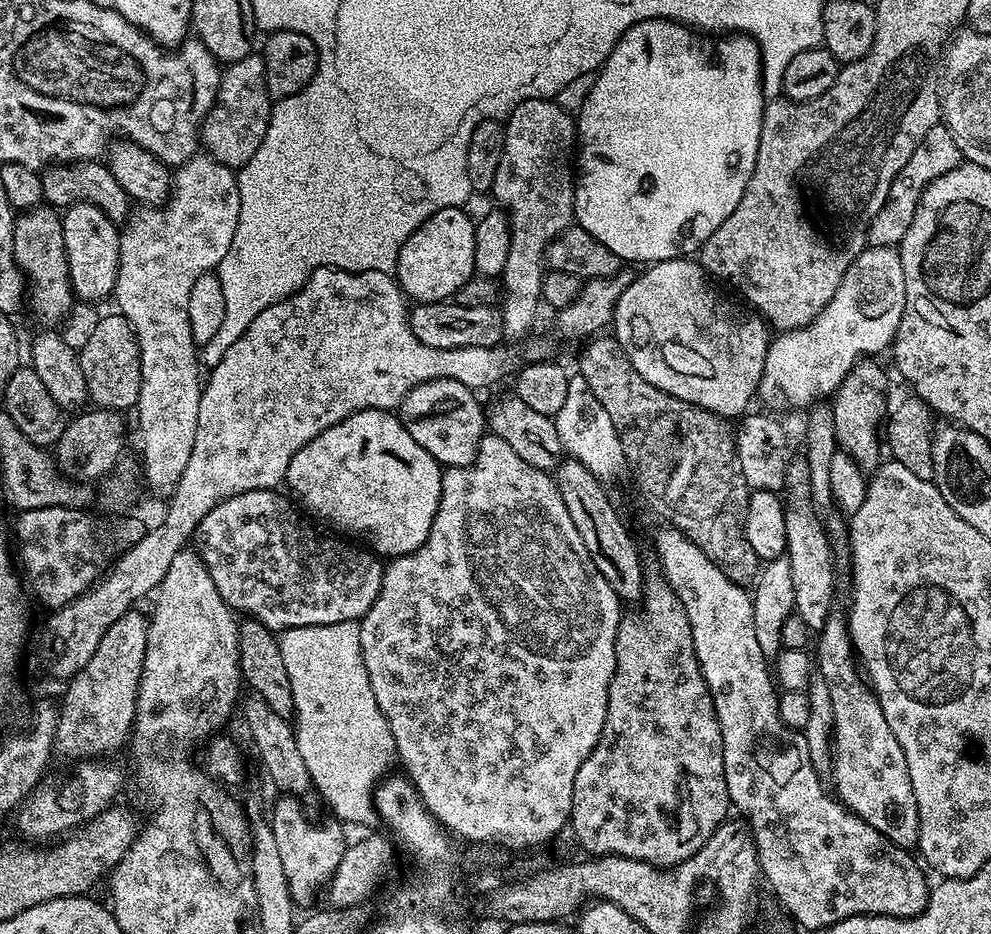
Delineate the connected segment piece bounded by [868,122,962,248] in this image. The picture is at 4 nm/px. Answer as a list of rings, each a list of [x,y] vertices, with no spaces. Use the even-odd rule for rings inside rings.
[[[943,122],[935,124],[930,134],[922,138],[918,150],[910,154],[910,162],[902,166],[898,178],[894,178],[894,186],[890,186],[888,201],[882,206],[882,210],[878,210],[878,214],[868,227],[868,244],[873,248],[896,248],[900,245],[902,238],[910,230],[910,222],[914,222],[916,207],[926,186],[930,186],[930,182],[942,178],[942,174],[954,170],[961,163],[962,157],[950,130]]]

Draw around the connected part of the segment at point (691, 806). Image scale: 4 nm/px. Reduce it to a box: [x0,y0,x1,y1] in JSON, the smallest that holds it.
[570,575,730,870]

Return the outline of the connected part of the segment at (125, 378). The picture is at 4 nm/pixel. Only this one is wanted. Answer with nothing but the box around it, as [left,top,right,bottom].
[78,314,142,412]

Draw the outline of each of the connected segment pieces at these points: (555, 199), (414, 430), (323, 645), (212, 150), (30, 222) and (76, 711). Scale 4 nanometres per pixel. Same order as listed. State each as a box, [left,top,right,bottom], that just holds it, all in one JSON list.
[[491,98,578,341],[398,380,486,468],[279,620,397,825],[202,54,273,170],[12,206,74,326],[55,609,148,762]]

